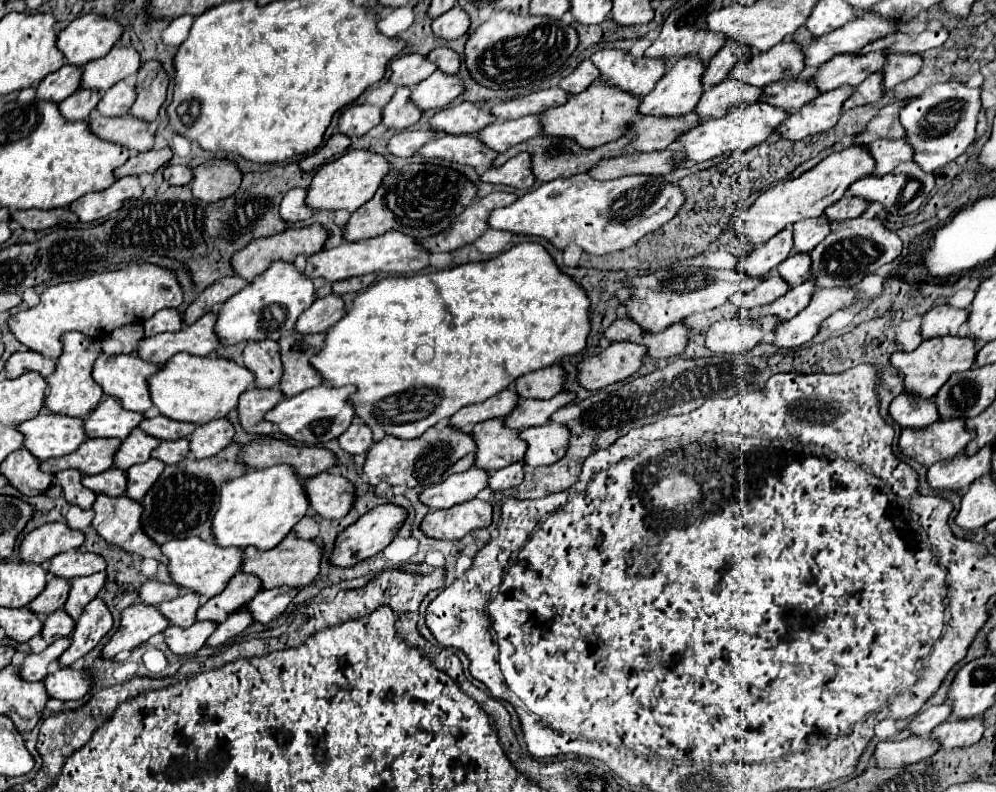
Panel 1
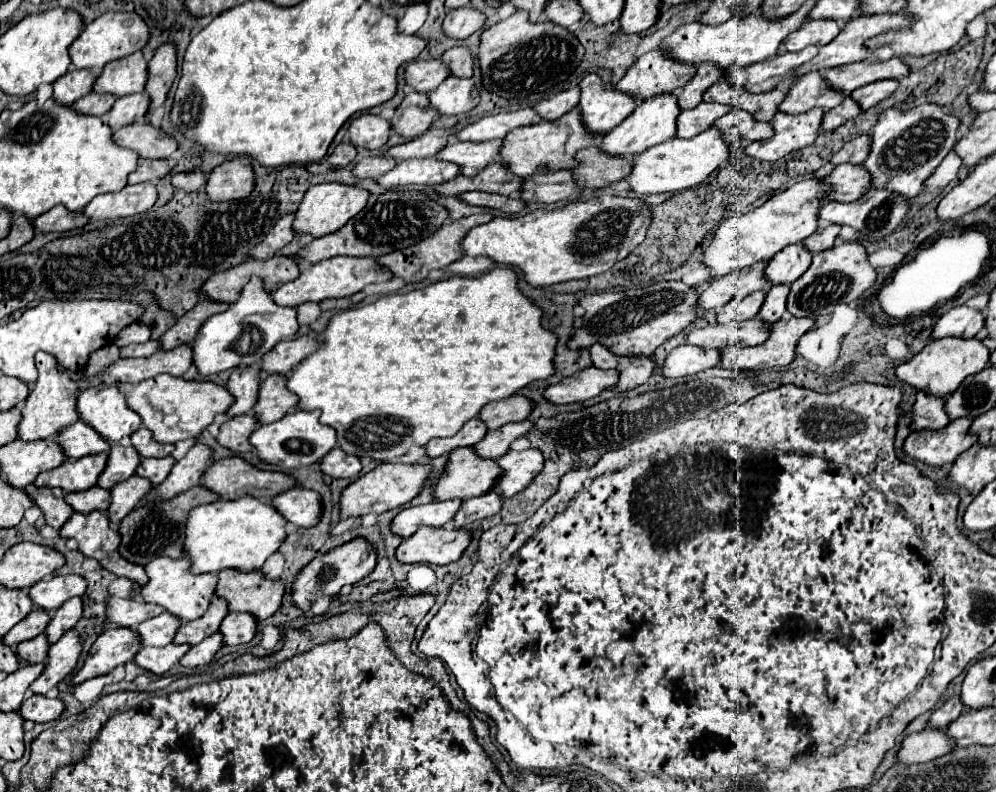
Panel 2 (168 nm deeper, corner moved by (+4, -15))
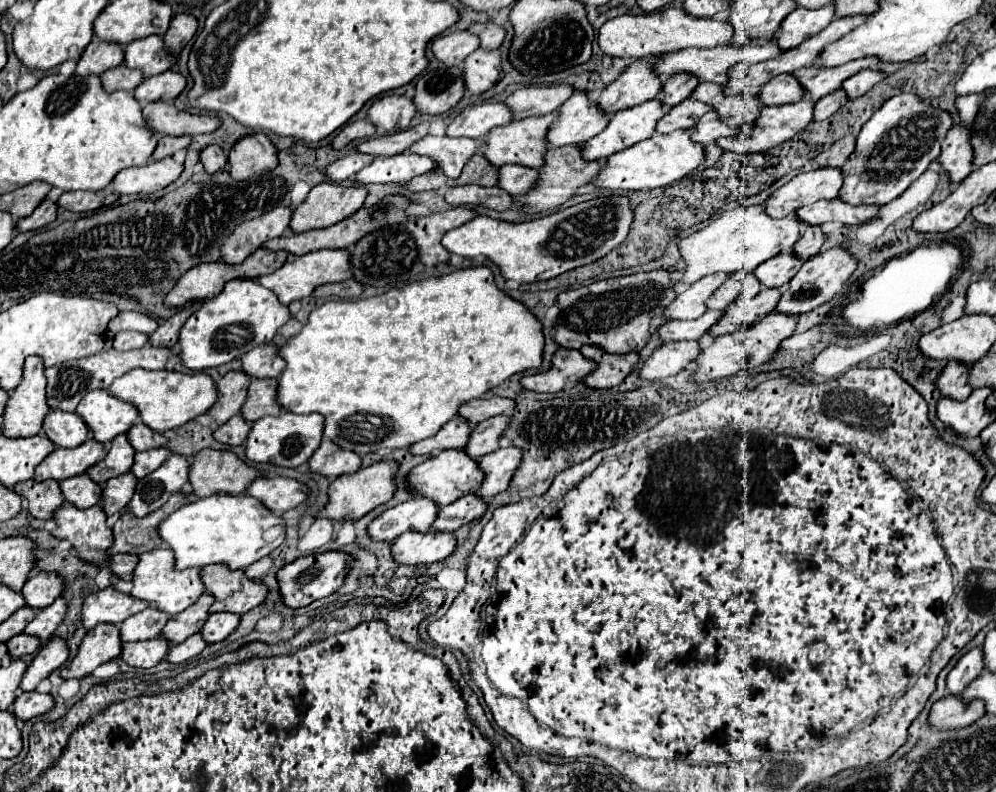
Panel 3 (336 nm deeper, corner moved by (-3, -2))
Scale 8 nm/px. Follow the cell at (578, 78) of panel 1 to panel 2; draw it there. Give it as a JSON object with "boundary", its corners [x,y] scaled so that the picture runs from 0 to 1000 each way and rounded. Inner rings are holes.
{"boundary":[[[571,111],[571,114],[565,114],[549,126],[543,126],[541,131],[537,131],[537,141],[543,146],[543,152],[559,152],[563,149],[567,141],[575,139],[581,129],[581,111]]]}

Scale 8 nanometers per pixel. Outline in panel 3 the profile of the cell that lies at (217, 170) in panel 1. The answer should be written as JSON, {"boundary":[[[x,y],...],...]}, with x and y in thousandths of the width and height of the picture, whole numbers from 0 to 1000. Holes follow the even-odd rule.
{"boundary":[[[263,168],[243,173],[229,196],[231,223],[235,229],[247,229],[255,221],[273,216],[279,208],[277,186]]]}

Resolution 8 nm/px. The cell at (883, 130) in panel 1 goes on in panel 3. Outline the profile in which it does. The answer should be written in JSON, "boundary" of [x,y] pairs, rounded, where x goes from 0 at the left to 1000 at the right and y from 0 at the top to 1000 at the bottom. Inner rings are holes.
{"boundary":[[[849,170],[847,176],[841,176],[831,191],[823,193],[823,196],[819,198],[819,203],[821,203],[823,208],[845,211],[845,208],[853,201],[853,196],[857,193],[857,188],[859,188],[859,173]]]}

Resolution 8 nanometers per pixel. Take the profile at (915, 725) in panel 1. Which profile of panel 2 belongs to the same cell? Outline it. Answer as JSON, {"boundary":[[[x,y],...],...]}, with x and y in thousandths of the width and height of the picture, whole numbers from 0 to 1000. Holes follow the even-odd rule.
{"boundary":[[[957,876],[957,879],[953,879],[953,881],[937,899],[933,917],[947,922],[947,919],[951,919],[951,914],[955,914],[965,899],[967,899],[965,881],[963,881],[963,876]]]}

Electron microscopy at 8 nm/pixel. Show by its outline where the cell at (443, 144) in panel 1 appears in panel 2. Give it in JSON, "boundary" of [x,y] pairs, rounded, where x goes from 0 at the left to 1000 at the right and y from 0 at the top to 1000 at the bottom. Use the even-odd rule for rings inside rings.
{"boundary":[[[425,199],[425,202],[401,205],[399,212],[395,212],[393,217],[385,222],[379,222],[377,230],[385,235],[387,240],[395,240],[395,237],[409,235],[409,232],[437,235],[437,232],[455,227],[459,220],[461,220],[461,210],[457,207],[443,205],[437,199]]]}

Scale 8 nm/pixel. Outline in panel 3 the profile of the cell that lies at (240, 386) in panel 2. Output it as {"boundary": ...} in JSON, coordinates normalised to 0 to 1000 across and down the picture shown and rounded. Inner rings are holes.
{"boundary":[[[243,466],[229,468],[217,484],[217,489],[221,494],[221,504],[209,521],[219,532],[219,537],[227,534],[231,527],[241,521],[243,511],[247,509],[249,486],[251,486],[251,473],[247,473]]]}

